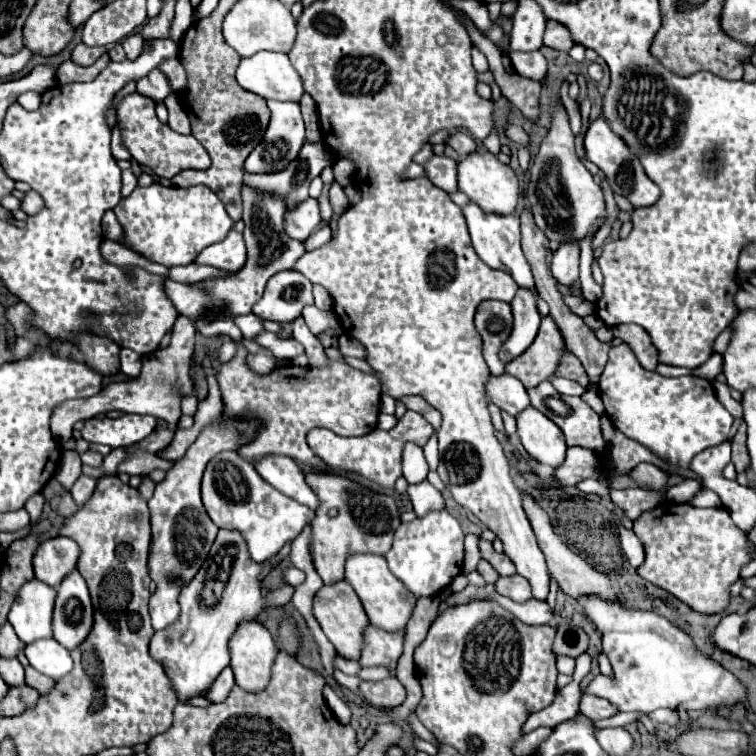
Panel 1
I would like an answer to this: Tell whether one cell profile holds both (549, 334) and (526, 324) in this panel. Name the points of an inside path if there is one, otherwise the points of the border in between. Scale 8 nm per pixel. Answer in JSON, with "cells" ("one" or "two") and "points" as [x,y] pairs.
{"cells":"two","points":[[505,363],[520,356],[534,342],[540,329],[541,317]]}

